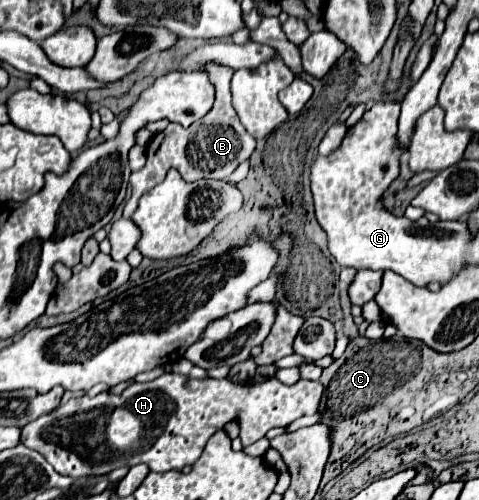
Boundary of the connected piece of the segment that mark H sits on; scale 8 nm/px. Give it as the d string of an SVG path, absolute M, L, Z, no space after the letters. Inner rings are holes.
M169 372L153 382L129 384L121 394L101 392L93 398L91 396L71 398L67 404L37 418L35 422L29 422L21 430L19 444L37 450L39 454L45 456L45 460L55 468L57 474L71 476L71 478L107 476L109 472L121 468L121 464L135 466L141 462L147 464L149 470L153 472L183 470L185 466L191 466L201 456L207 440L217 430L221 430L227 422L239 424L239 438L243 446L249 446L259 438L263 438L271 428L285 428L301 416L315 414L323 390L325 388L319 382L311 382L311 380L299 380L293 386L285 386L277 378L267 378L263 382L255 382L253 378L241 382L231 382L229 378L193 380L183 374Z

